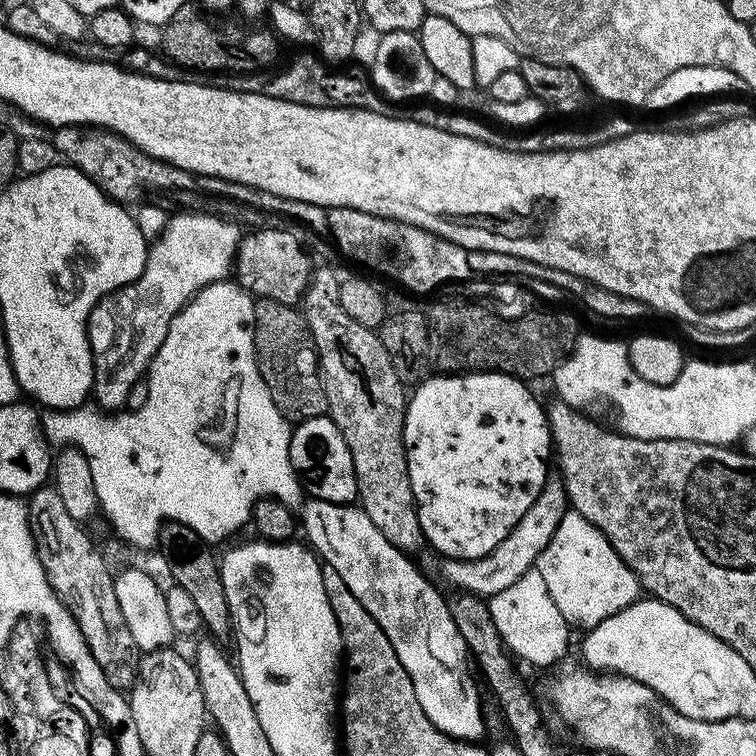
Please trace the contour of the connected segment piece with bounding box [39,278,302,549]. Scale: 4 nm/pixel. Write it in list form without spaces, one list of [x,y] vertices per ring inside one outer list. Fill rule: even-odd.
[[[231,279],[215,280],[212,284],[196,293],[185,304],[168,326],[168,333],[162,342],[162,346],[152,359],[152,367],[146,373],[148,381],[148,397],[141,408],[133,408],[131,411],[120,410],[115,414],[105,414],[99,407],[81,406],[78,408],[50,408],[39,413],[40,430],[44,433],[44,439],[52,446],[71,446],[90,462],[90,478],[94,478],[94,490],[99,511],[104,512],[106,519],[112,523],[112,528],[128,544],[136,548],[156,548],[160,539],[160,528],[165,521],[176,521],[185,524],[192,531],[196,531],[201,539],[209,545],[216,546],[219,540],[224,539],[230,532],[236,532],[244,523],[252,520],[252,509],[257,500],[277,500],[296,510],[302,504],[302,481],[292,469],[290,462],[290,438],[292,428],[289,421],[274,406],[274,398],[270,398],[270,390],[262,378],[262,374],[256,365],[256,351],[254,350],[254,338],[252,337],[252,325],[256,322],[256,305],[252,293],[241,288]]]

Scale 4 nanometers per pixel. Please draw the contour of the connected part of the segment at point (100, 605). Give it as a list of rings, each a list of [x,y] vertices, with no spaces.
[[[45,486],[33,492],[30,508],[38,529],[39,547],[48,548],[48,556],[46,552],[43,557],[48,583],[57,596],[71,607],[75,623],[80,623],[80,632],[88,647],[87,655],[98,662],[98,666],[102,666],[109,682],[117,686],[131,685],[138,675],[138,649],[134,638],[130,638],[126,618],[122,618],[122,608],[118,606],[118,598],[114,595],[113,569],[108,569],[95,542],[80,529],[83,527],[78,521],[70,518],[55,487]]]

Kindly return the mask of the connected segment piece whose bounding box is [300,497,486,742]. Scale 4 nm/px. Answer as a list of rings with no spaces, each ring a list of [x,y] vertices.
[[[309,497],[301,507],[300,522],[303,532],[305,530],[308,536],[307,543],[319,559],[338,571],[347,589],[378,622],[378,626],[381,626],[403,669],[410,674],[418,704],[430,722],[456,740],[476,742],[483,739],[486,730],[484,710],[482,696],[474,678],[471,654],[452,620],[445,597],[440,596],[437,588],[416,568],[411,561],[413,559],[394,546],[378,526],[374,525],[364,509],[356,504],[330,503],[324,499]]]

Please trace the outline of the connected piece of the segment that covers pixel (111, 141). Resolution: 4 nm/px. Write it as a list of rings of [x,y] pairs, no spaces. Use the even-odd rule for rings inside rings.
[[[91,126],[79,127],[77,132],[78,144],[66,157],[67,163],[80,172],[85,172],[110,199],[121,206],[139,205],[140,198],[146,194],[158,196],[162,192],[171,194],[193,187],[193,173],[147,156],[140,148],[136,148],[129,140],[122,139],[114,132]]]

